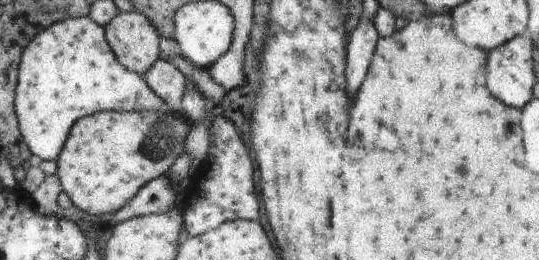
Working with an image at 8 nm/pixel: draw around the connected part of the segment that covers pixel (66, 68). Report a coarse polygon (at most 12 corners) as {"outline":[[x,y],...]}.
{"outline":[[93,17],[55,23],[24,52],[16,109],[58,162],[101,111],[166,111]]}

